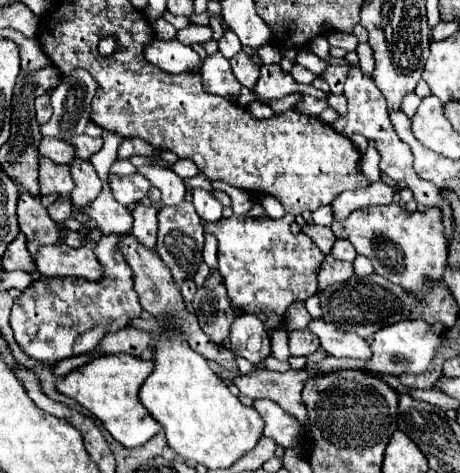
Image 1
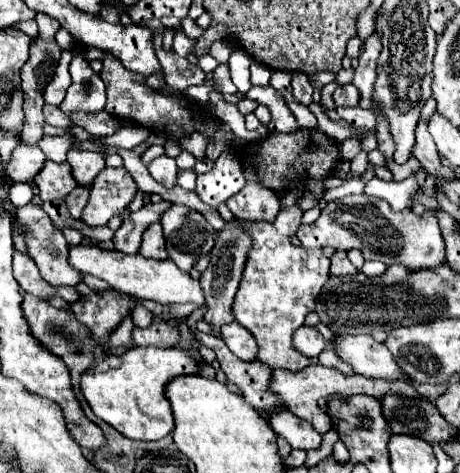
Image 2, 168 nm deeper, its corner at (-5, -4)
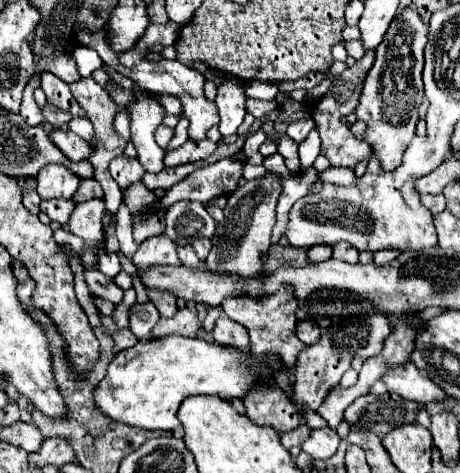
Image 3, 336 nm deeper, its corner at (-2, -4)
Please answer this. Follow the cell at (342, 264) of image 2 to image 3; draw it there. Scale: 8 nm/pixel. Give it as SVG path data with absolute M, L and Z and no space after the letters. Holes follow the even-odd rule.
M345 241L333 245L333 259L341 259L345 263L357 263L357 257L359 257L357 249L353 249L351 245L347 245Z

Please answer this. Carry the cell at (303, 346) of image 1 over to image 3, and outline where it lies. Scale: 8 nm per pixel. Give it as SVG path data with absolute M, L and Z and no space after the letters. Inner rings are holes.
M299 321L297 323L297 337L305 343L305 345L313 345L321 339L321 329L319 325L315 325L313 321Z

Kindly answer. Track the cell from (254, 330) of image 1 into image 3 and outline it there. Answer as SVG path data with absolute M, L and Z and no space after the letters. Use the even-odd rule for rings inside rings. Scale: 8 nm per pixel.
M221 315L217 319L211 335L219 345L229 345L235 349L247 349L249 347L247 329L235 321L229 321L229 317L225 317L225 315Z

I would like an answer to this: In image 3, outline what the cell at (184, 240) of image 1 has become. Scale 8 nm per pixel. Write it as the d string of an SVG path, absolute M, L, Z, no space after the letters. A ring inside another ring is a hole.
M179 201L165 211L165 235L177 245L189 245L199 237L213 237L215 221L201 203Z

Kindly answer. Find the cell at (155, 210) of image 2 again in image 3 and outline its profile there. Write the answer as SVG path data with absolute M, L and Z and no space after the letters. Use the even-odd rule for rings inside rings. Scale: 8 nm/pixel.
M241 151L241 161L235 161L233 157L227 157L227 159L223 159L223 161L217 161L217 163L213 163L213 165L207 165L207 167L203 167L203 169L197 169L197 171L193 171L189 177L185 177L183 181L179 181L177 185L173 185L171 189L167 189L165 191L165 195L161 197L161 209L169 209L173 203L177 203L177 201L201 201L201 203L207 203L207 201L211 201L213 197L217 197L217 195L221 195L221 193L227 193L227 191L223 191L225 187L227 187L227 183L231 181L231 179L235 179L235 187L237 187L237 181L241 179L241 163L245 161L245 153Z

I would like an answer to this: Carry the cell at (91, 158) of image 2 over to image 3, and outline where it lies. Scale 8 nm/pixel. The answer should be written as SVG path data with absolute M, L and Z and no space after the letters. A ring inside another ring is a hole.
M55 131L51 135L51 141L65 153L65 157L69 157L71 161L83 161L89 159L93 155L93 149L87 141L83 141L81 137L77 137L71 131Z

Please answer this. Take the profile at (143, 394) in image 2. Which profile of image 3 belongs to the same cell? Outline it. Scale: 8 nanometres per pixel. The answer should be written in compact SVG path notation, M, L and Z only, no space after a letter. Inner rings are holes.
M167 335L159 339L139 341L137 345L115 353L107 367L107 375L93 389L95 405L111 421L133 425L139 429L173 431L179 427L177 409L191 393L217 395L221 399L243 397L249 387L263 375L283 369L277 357L255 359L249 353L223 347L199 337Z

